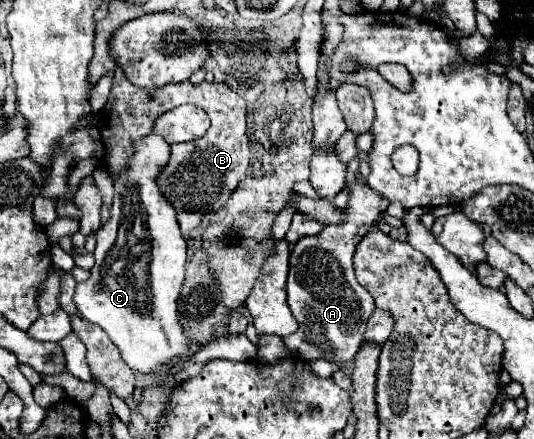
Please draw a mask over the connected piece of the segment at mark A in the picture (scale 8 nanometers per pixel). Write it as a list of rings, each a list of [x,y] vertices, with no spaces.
[[[353,158],[347,164],[345,186],[349,190],[349,204],[343,210],[343,222],[337,226],[325,226],[317,236],[301,238],[291,252],[287,296],[289,308],[299,322],[299,330],[293,336],[285,336],[283,342],[295,358],[307,362],[325,358],[337,364],[351,364],[363,344],[367,320],[375,310],[373,296],[355,280],[353,254],[361,238],[387,210],[389,200],[355,178],[357,166],[359,158]]]

